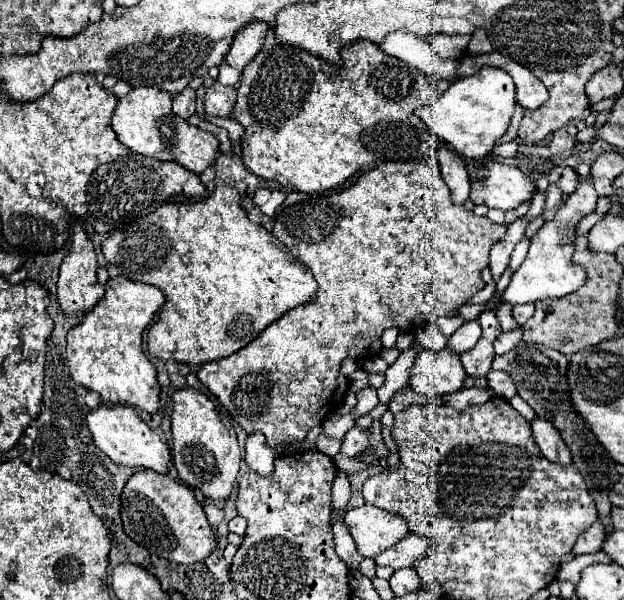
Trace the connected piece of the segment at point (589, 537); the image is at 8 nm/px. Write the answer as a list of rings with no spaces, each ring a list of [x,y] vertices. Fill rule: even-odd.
[[[596,521],[590,529],[586,529],[580,537],[578,537],[578,541],[576,541],[576,545],[574,545],[574,555],[584,555],[584,553],[596,553],[596,551],[600,551],[600,545],[604,543],[604,539],[606,539],[606,529],[604,529],[604,523],[602,521]]]

